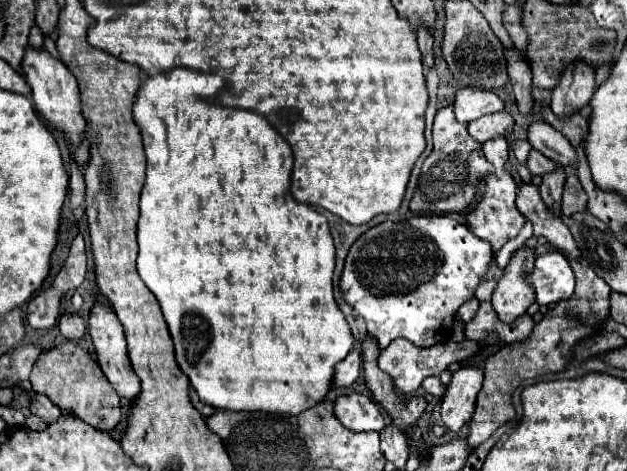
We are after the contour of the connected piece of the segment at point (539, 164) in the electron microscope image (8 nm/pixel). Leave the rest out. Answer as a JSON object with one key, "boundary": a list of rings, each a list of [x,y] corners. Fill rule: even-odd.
{"boundary":[[[532,150],[532,152],[530,152],[526,166],[528,166],[528,170],[530,170],[532,174],[536,174],[536,176],[544,176],[544,174],[552,172],[554,168],[558,168],[556,162],[552,162],[550,158],[546,158],[546,156],[540,154],[538,150]]]}

